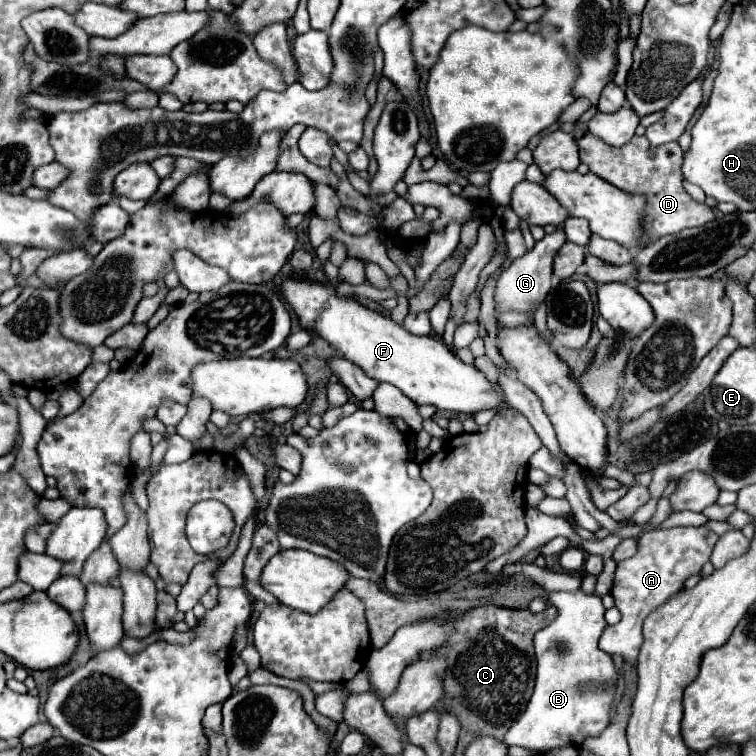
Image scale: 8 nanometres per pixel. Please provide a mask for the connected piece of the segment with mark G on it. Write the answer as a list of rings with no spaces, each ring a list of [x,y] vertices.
[[[558,228],[556,232],[546,234],[542,240],[538,240],[534,244],[532,250],[528,250],[520,258],[512,260],[510,266],[506,270],[502,270],[502,274],[498,276],[498,282],[496,282],[496,292],[494,292],[498,312],[502,312],[502,310],[530,312],[530,310],[538,308],[538,304],[546,298],[546,294],[552,288],[552,262],[564,242],[566,242],[566,234],[562,228]]]

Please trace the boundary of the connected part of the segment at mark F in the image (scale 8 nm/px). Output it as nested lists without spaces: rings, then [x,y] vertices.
[[[288,278],[282,282],[282,296],[290,304],[290,310],[298,316],[302,328],[312,330],[318,336],[322,336],[324,340],[328,340],[330,346],[334,346],[340,356],[344,356],[346,360],[360,366],[370,378],[396,386],[414,404],[430,404],[430,406],[436,406],[438,410],[462,412],[462,414],[472,416],[480,410],[500,410],[502,404],[506,402],[504,392],[498,384],[494,386],[484,376],[484,372],[480,372],[474,364],[462,362],[444,342],[432,338],[432,336],[412,336],[400,324],[392,322],[390,318],[386,318],[374,310],[360,306],[352,298],[338,298],[336,288],[332,284],[318,284],[318,282],[302,280],[302,278]]]

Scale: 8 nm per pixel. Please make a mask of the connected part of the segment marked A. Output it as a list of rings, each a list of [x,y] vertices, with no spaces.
[[[706,526],[700,528],[668,528],[668,530],[652,530],[646,532],[638,540],[636,556],[618,562],[614,572],[614,584],[610,594],[616,600],[616,608],[622,614],[622,620],[614,626],[606,626],[600,636],[600,650],[608,652],[610,656],[618,654],[628,664],[638,662],[638,652],[642,646],[642,622],[646,616],[656,610],[656,606],[664,604],[666,598],[674,596],[678,590],[684,588],[684,582],[690,574],[698,572],[712,554],[718,536],[710,532]]]

